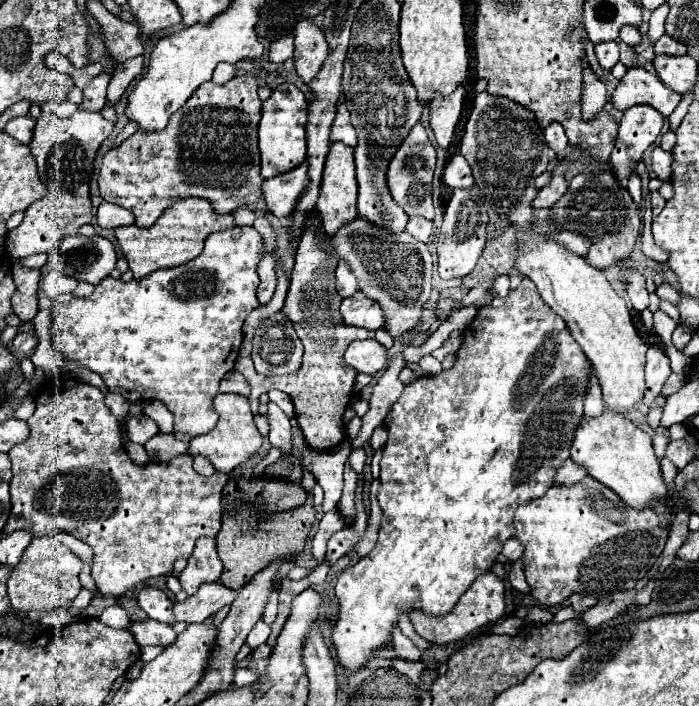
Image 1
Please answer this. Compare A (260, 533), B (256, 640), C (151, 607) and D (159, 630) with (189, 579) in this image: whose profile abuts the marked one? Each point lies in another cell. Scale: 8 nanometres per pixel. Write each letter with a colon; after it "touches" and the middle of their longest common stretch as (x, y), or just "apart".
A: touches (219, 558)
B: apart
C: apart
D: apart

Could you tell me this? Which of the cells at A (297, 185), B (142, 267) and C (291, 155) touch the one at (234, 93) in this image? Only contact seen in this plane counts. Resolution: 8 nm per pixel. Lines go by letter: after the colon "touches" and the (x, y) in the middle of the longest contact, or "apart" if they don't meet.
A: touches (261, 190)
B: touches (181, 199)
C: touches (257, 142)

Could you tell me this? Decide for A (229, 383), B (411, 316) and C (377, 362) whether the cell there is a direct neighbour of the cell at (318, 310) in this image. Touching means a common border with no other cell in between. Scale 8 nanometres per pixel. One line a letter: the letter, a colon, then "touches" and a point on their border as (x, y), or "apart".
A: touches (244, 379)
B: touches (328, 246)
C: touches (346, 350)

